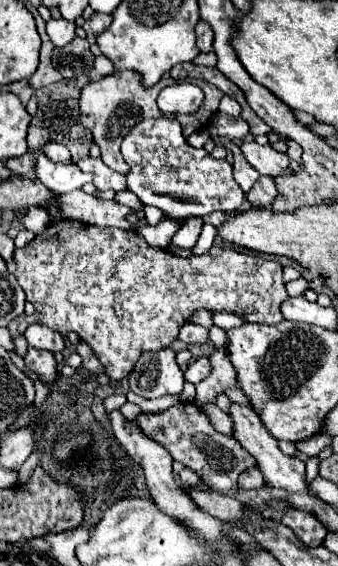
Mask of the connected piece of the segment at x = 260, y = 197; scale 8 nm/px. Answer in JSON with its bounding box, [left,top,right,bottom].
[246,176,278,208]

